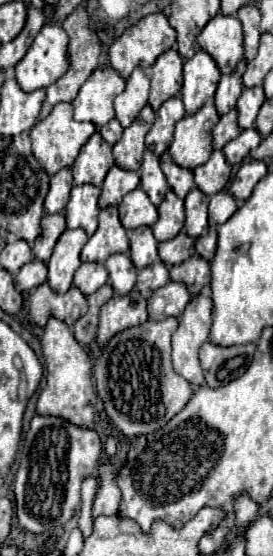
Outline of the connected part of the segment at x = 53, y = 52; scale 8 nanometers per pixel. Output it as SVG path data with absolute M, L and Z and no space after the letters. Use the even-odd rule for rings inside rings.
M46 23L28 53L16 63L16 81L22 91L36 91L58 81L68 69L68 35L56 23Z

